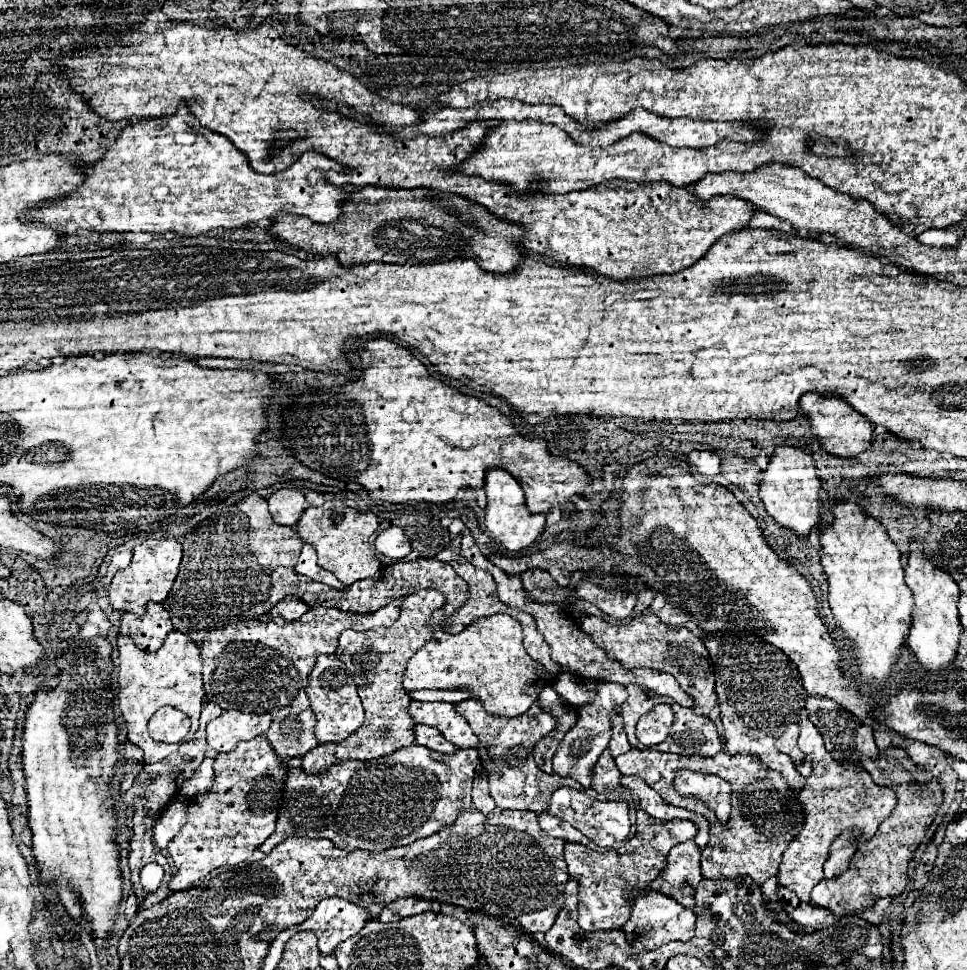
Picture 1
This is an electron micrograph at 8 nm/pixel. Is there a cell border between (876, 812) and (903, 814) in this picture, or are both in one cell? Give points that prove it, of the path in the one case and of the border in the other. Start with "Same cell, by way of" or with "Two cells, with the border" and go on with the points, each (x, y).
Two cells, with the border (859, 842), (873, 839), (882, 821), (890, 816), (890, 813), (897, 805), (894, 791), (889, 787), (876, 785), (870, 773), (862, 770)

